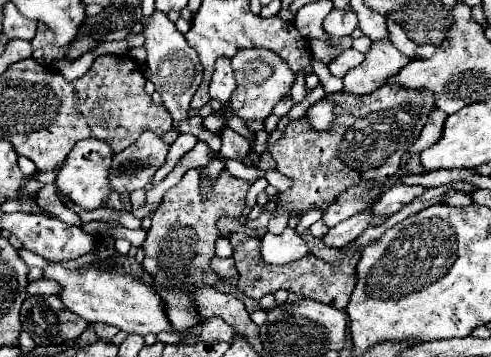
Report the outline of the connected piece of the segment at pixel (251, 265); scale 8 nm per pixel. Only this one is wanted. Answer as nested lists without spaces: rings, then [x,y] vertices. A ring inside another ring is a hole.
[[[231,234],[229,236],[231,244],[235,246],[235,264],[239,270],[239,280],[237,280],[237,290],[241,294],[247,294],[249,298],[261,300],[265,294],[273,294],[279,288],[299,294],[303,298],[311,298],[311,300],[319,300],[323,304],[335,306],[335,308],[345,308],[349,302],[349,296],[355,288],[357,282],[357,262],[361,258],[361,248],[353,248],[355,244],[349,244],[349,256],[345,260],[339,262],[323,262],[319,258],[315,258],[313,254],[303,256],[301,260],[295,260],[291,264],[283,264],[283,266],[275,266],[275,264],[267,264],[261,260],[261,240],[259,238],[249,238],[245,234]]]

